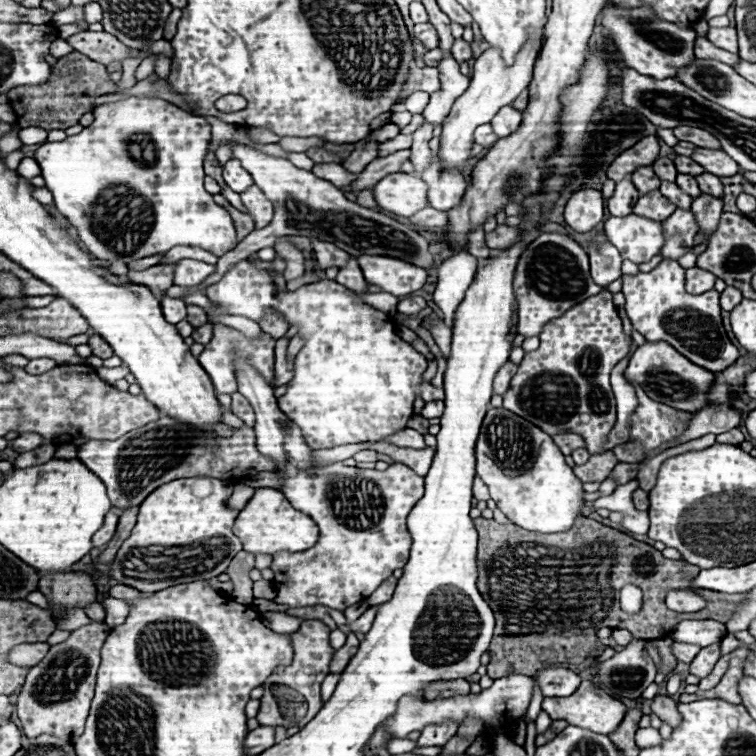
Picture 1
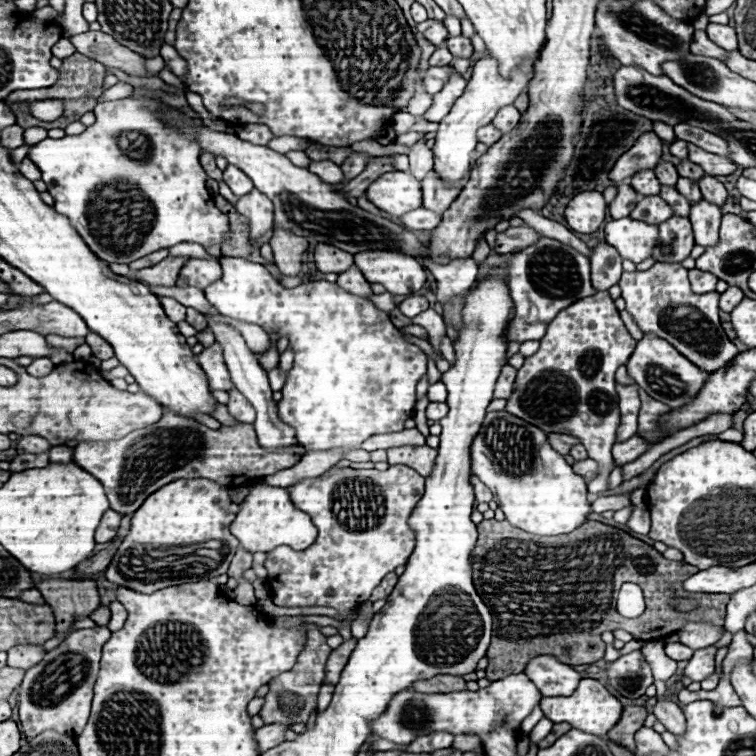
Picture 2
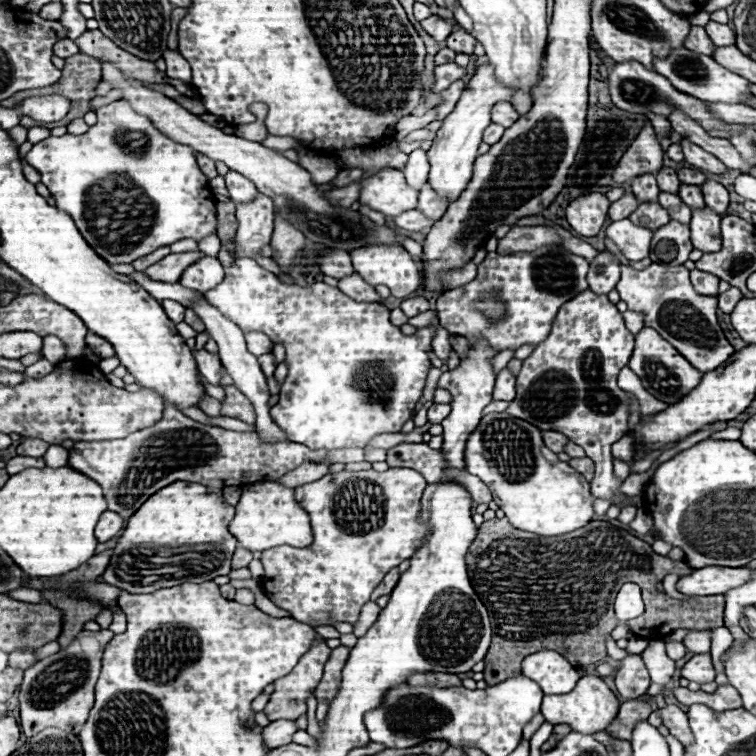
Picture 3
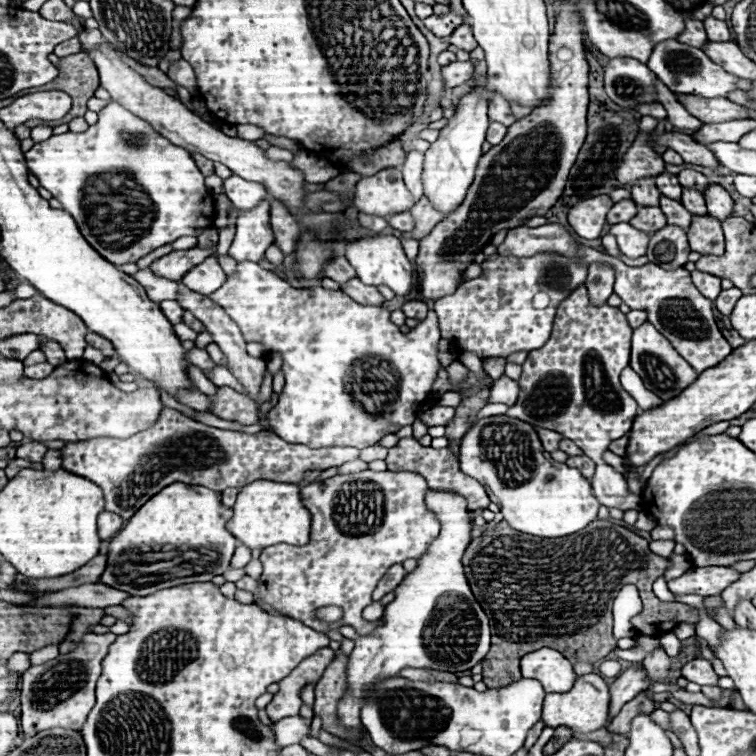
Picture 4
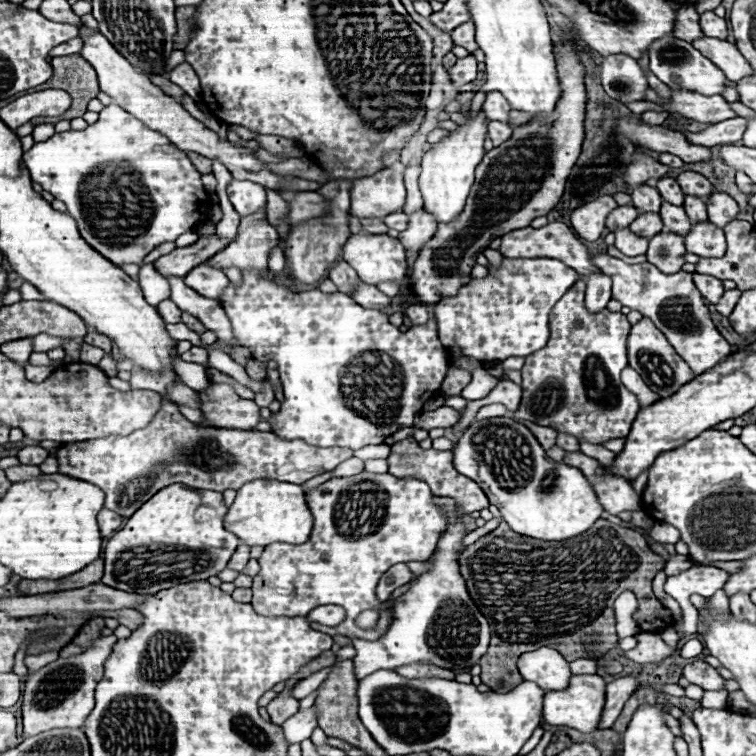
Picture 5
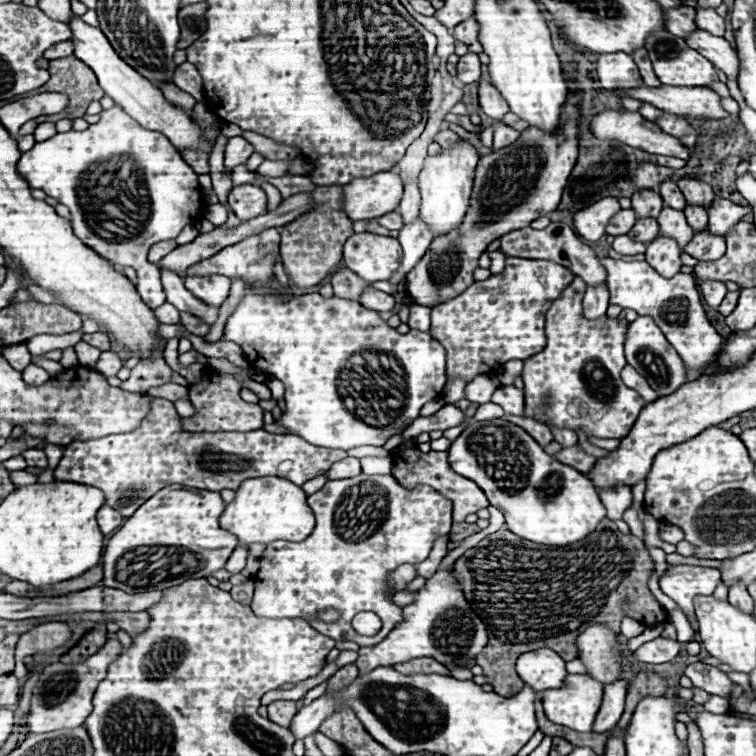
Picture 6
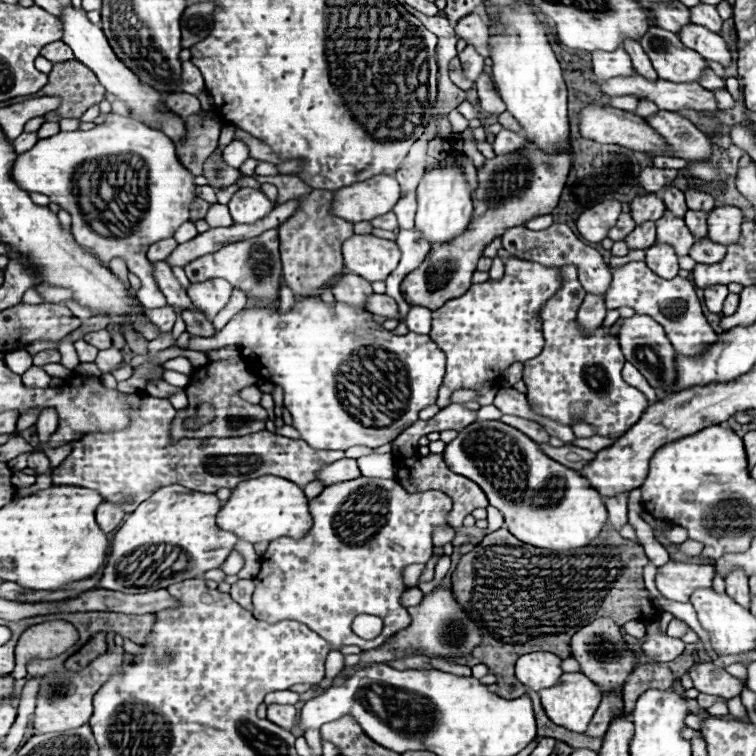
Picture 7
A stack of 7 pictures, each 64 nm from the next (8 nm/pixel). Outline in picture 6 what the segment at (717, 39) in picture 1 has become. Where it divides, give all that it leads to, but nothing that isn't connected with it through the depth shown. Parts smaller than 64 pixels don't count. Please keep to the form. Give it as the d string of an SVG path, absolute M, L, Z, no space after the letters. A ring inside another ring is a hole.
M696 8L696 26L702 30L708 30L716 36L724 34L724 18L716 14L714 8Z

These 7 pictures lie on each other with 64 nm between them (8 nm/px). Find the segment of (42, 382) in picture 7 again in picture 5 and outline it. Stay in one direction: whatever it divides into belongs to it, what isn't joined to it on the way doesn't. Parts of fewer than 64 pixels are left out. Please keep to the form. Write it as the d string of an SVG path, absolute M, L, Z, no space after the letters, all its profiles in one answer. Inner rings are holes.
M26 364L24 366L24 372L26 372L26 378L30 380L30 382L44 382L50 374L52 374L52 370L50 368L46 368L46 366L32 366L32 364Z

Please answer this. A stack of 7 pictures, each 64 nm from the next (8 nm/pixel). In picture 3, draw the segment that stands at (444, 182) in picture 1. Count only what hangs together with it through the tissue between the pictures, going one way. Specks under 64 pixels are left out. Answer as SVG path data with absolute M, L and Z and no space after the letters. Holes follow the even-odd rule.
M424 184L424 188L420 190L420 198L418 198L416 210L424 212L424 216L428 216L430 220L440 220L444 216L444 212L446 212L446 206L448 204L444 200L440 200L436 196L436 192L428 184Z

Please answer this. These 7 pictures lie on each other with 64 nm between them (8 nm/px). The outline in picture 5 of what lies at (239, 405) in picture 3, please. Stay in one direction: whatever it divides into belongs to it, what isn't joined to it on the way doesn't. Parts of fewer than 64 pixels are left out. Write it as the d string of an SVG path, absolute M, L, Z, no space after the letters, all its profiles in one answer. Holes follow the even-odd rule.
M210 384L198 392L204 422L200 426L252 430L260 422L260 408L254 400L244 400L232 384Z

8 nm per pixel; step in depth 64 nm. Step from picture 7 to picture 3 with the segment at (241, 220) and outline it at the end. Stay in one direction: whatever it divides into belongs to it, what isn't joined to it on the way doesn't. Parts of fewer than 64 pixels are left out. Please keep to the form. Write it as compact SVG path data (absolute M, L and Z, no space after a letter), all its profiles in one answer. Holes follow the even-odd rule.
M230 170L224 178L226 178L228 194L230 194L230 198L232 198L236 204L248 204L248 202L252 202L252 200L256 198L258 188L256 188L250 180L246 180L244 176L240 176L238 172L232 172L232 170Z

